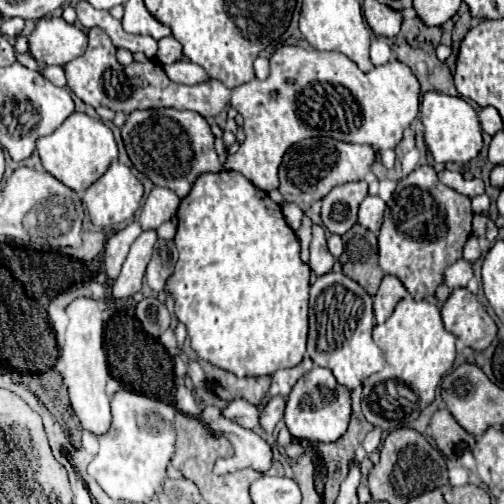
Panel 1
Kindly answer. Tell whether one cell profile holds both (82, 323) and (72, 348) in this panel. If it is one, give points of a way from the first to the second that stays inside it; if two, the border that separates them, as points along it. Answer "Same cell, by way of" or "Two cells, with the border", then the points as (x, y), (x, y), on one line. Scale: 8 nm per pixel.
Same cell, by way of (77, 335)

